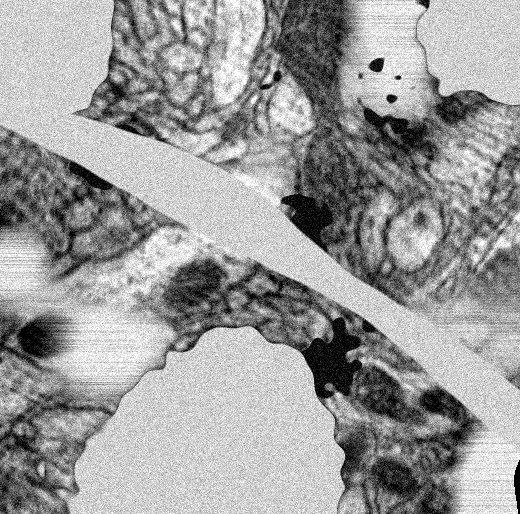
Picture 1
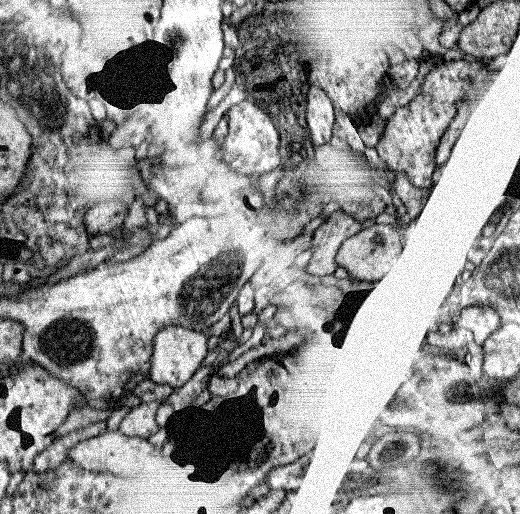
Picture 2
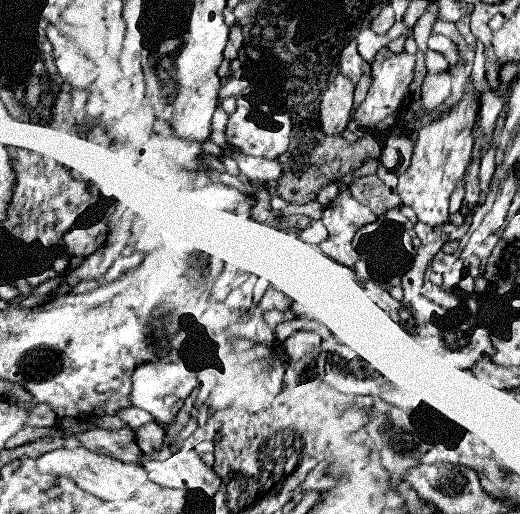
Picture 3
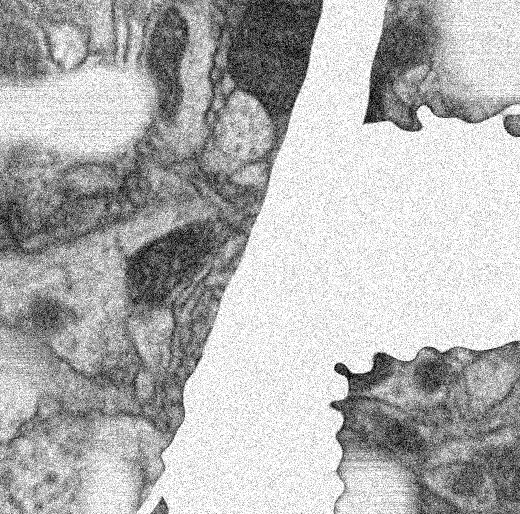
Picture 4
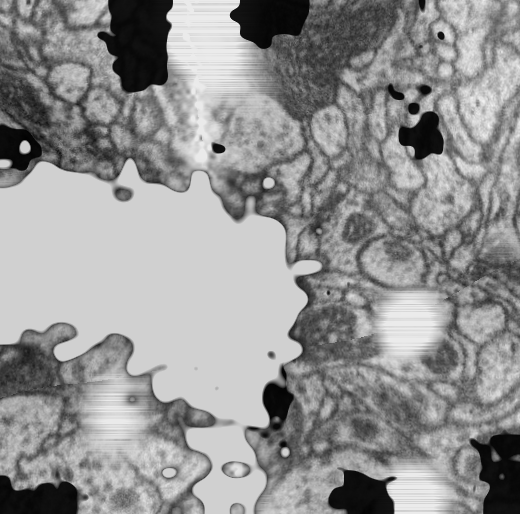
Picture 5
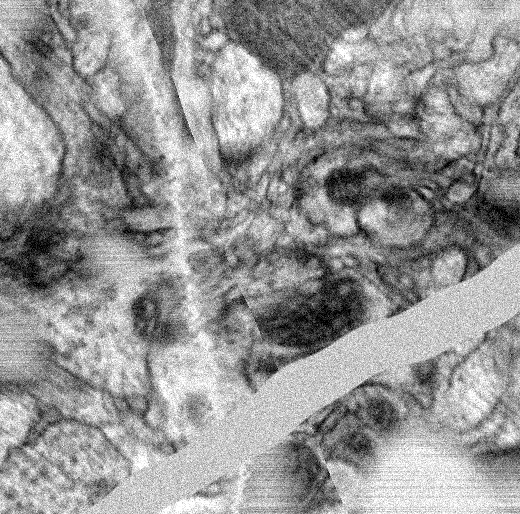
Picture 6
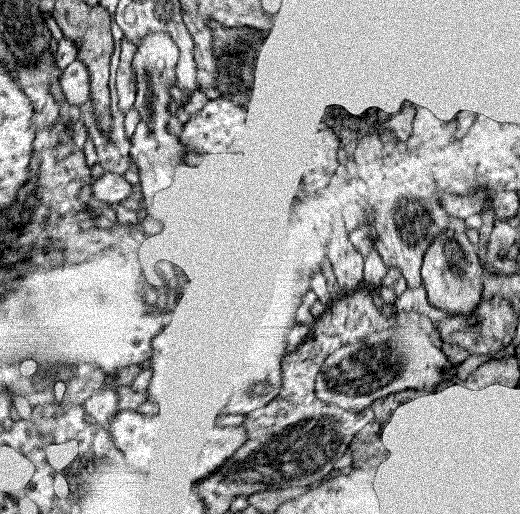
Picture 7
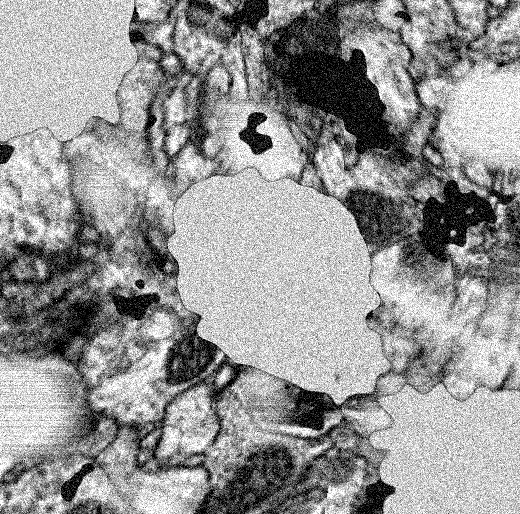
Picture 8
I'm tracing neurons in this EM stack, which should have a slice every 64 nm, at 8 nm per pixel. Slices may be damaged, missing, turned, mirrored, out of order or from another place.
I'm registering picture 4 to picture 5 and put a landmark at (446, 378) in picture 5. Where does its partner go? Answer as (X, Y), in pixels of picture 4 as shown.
(430, 397)

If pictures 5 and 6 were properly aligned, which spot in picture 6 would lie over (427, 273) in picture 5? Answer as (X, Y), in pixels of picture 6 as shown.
(426, 213)

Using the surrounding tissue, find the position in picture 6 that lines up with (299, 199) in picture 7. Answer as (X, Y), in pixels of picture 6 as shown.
(251, 158)

